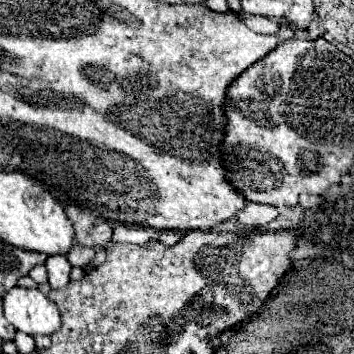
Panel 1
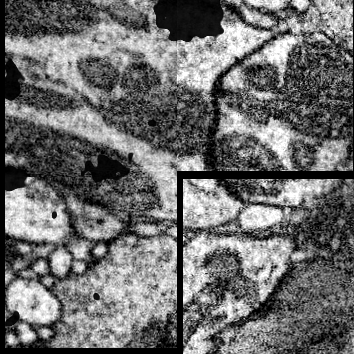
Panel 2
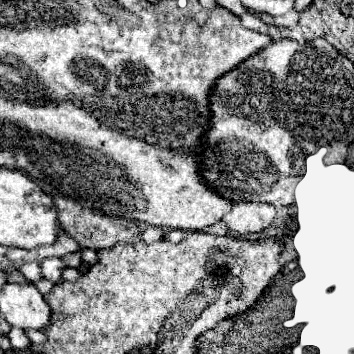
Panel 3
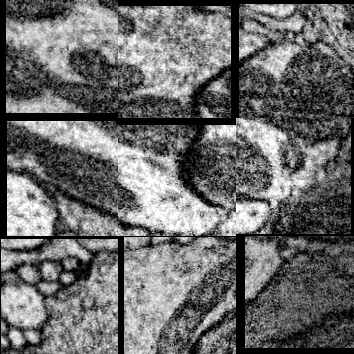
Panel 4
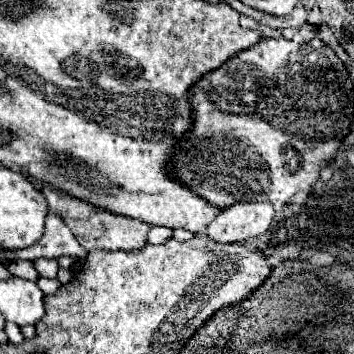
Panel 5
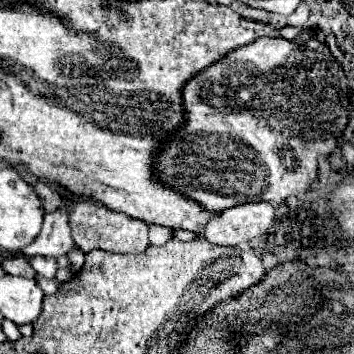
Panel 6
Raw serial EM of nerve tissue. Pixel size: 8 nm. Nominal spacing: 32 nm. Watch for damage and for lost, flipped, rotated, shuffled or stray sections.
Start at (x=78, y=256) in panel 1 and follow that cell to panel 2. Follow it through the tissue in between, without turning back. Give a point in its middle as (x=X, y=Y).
(x=82, y=250)

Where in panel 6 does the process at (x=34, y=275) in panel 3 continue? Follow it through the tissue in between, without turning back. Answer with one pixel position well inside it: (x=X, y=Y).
(x=15, y=265)

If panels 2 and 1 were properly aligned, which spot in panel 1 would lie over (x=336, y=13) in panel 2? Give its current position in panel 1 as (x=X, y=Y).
(x=338, y=19)

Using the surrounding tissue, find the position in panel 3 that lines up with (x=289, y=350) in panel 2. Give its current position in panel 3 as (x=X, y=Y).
(x=284, y=349)

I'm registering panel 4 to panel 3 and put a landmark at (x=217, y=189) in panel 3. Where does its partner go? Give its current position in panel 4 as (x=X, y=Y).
(x=217, y=195)

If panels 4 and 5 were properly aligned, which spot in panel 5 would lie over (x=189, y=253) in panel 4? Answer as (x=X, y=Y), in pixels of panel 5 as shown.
(x=183, y=252)

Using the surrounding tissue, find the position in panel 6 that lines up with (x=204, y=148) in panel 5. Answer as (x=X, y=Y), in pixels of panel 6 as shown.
(x=204, y=148)

